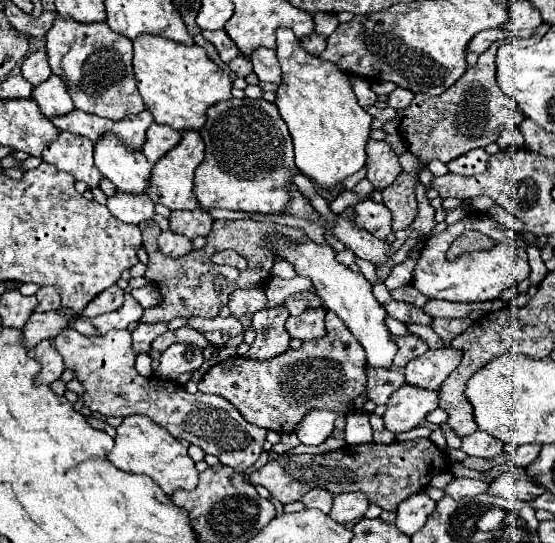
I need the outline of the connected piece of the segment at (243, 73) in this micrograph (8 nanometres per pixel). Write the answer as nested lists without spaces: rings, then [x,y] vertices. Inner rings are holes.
[[[238,56],[236,60],[228,62],[228,66],[230,66],[230,70],[234,70],[236,76],[240,76],[240,78],[246,78],[246,76],[252,72],[252,64],[250,64],[250,60],[244,58],[244,56]]]

